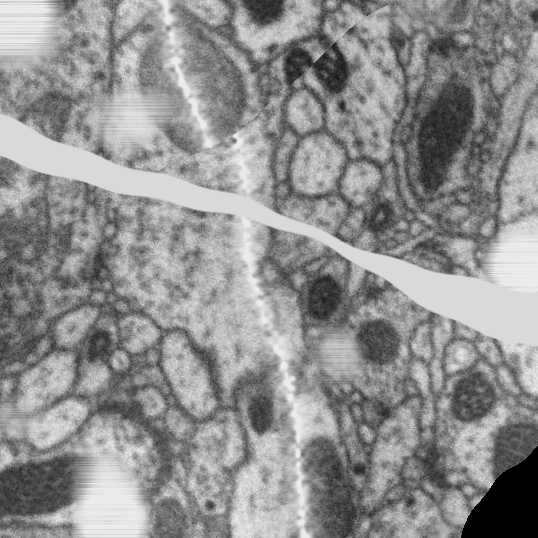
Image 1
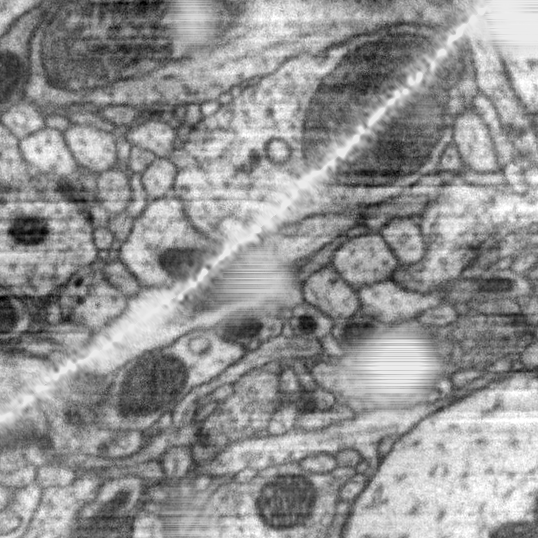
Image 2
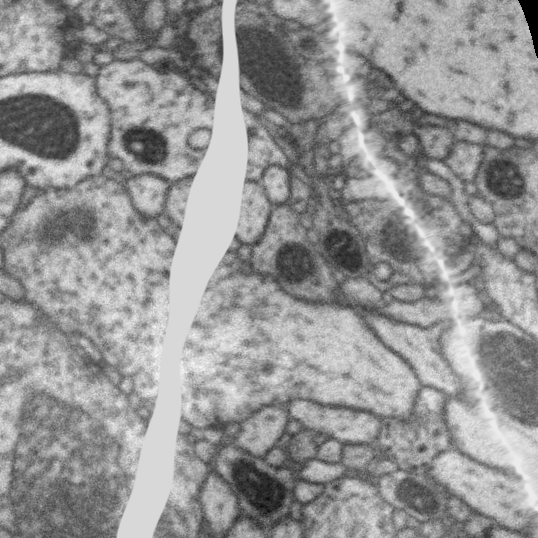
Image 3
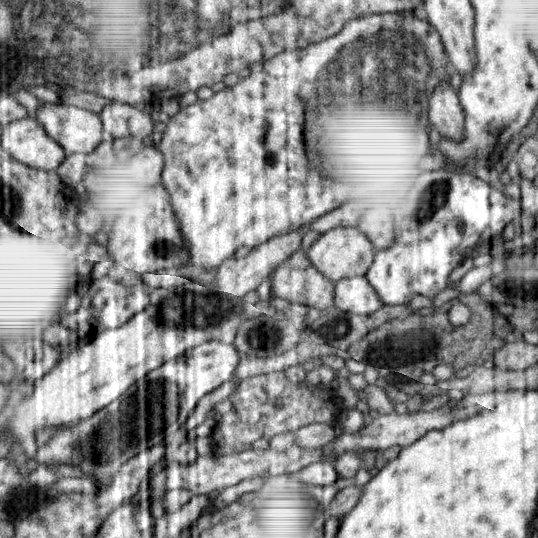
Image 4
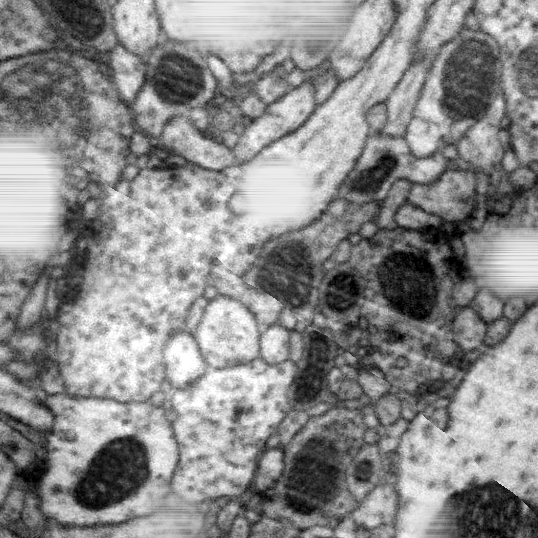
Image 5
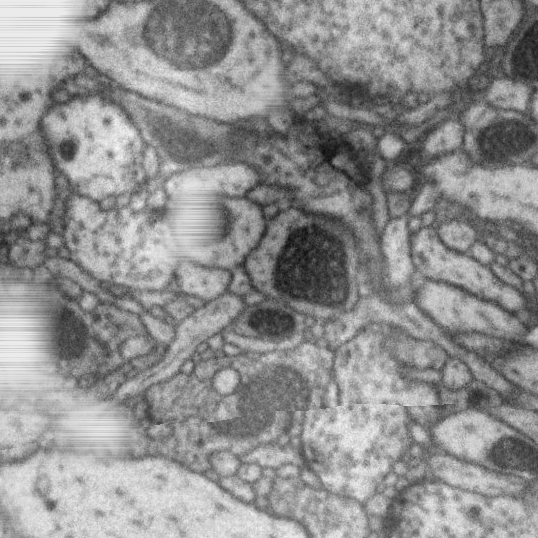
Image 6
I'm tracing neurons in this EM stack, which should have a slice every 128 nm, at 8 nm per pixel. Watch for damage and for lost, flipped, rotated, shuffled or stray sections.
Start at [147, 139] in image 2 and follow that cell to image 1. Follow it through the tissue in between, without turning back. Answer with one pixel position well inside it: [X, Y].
[69, 331]

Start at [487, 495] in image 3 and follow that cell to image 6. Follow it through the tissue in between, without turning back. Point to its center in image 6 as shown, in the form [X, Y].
[454, 310]

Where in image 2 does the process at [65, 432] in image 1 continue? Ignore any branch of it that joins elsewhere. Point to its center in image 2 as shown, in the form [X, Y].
[48, 151]

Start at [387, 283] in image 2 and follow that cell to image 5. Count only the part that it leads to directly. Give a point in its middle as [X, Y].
[275, 343]

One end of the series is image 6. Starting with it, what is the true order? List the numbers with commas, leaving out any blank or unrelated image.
6, 5, 3, 1, 4, 2

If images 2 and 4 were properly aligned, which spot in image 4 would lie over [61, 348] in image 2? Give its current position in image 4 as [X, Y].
[80, 348]

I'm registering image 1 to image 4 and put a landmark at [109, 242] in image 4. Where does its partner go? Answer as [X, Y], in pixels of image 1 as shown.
[185, 395]

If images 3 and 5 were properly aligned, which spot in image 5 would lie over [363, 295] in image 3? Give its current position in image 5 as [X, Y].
[335, 241]

